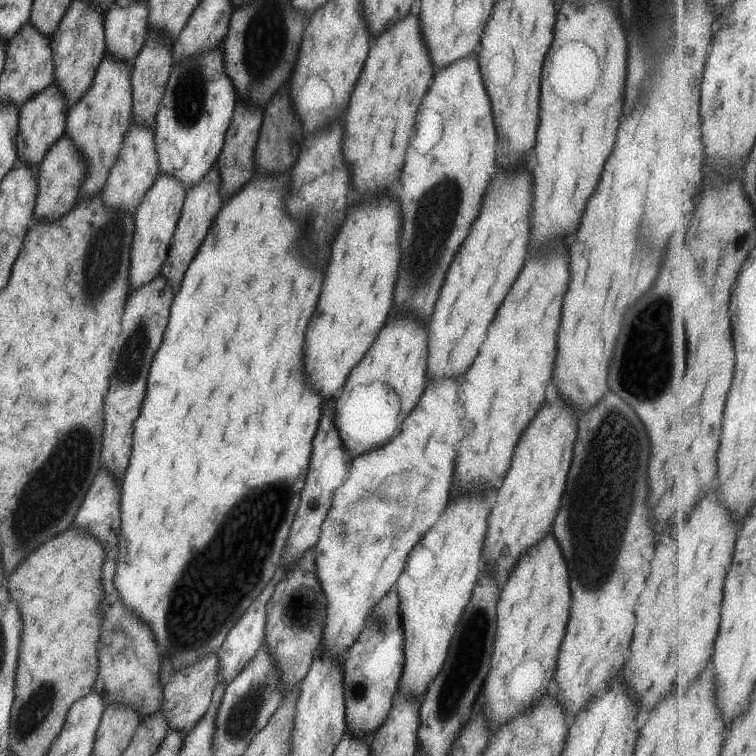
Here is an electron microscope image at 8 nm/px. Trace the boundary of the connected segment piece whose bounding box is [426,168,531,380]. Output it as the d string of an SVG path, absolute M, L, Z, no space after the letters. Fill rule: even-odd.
M525 168L503 174L501 170L497 172L499 174L491 180L491 188L485 192L477 220L469 228L469 236L445 274L435 310L427 322L427 378L455 378L471 366L497 306L523 266L529 236L531 174Z

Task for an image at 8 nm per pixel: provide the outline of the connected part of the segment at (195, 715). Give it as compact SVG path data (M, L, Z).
M209 653L202 656L197 662L170 674L169 680L162 686L160 702L160 712L166 720L169 730L185 734L198 723L209 706L212 690L217 682L217 669L219 669L219 664L216 653Z

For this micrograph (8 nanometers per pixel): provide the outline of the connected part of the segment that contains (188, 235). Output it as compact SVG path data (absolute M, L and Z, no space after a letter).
M214 164L205 173L205 176L197 184L187 189L184 194L180 215L174 226L167 256L158 272L161 277L164 277L170 287L175 288L175 286L179 286L185 268L193 260L193 256L195 256L195 252L197 252L197 248L199 248L205 232L209 230L215 214L217 214L219 208L223 205L223 200L218 191L219 185L220 176Z

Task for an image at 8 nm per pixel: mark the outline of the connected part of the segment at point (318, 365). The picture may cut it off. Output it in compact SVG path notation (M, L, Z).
M383 196L355 204L331 246L317 308L309 318L303 340L305 384L315 386L322 400L322 410L323 404L339 394L347 375L363 358L386 321L399 260L399 228L401 212L397 200Z

